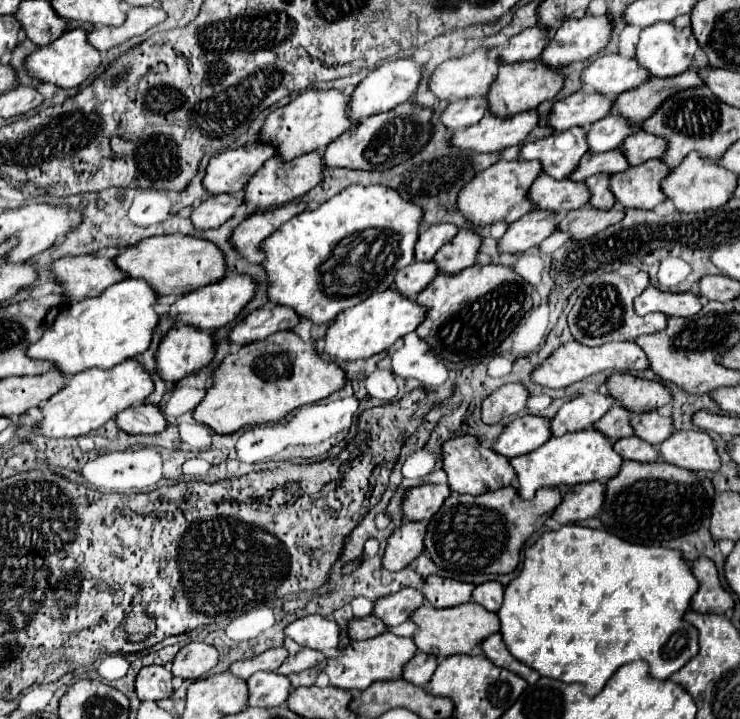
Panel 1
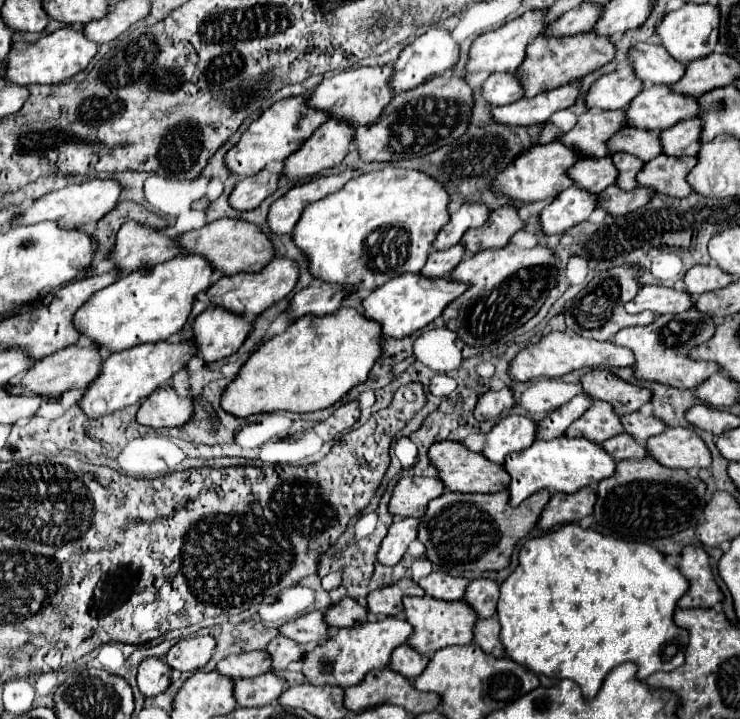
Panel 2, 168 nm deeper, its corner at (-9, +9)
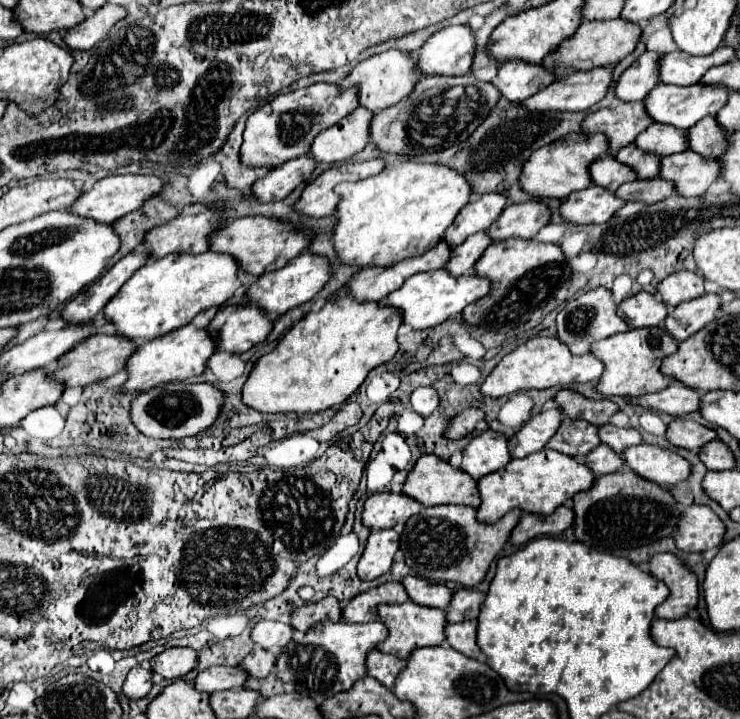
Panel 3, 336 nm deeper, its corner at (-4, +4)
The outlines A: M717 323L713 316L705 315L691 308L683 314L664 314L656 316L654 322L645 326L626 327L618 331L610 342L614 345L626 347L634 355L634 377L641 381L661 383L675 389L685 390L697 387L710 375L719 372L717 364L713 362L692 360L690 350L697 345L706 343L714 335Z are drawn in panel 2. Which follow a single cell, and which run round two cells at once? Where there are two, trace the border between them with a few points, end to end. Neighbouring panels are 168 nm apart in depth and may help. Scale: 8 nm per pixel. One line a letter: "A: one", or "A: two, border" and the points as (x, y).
A: one

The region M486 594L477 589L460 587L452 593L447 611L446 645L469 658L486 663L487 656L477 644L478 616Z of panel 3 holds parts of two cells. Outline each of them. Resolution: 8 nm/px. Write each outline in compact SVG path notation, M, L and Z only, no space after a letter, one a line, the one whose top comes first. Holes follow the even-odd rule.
M460 587L452 593L447 611L448 623L466 622L478 619L486 594L477 589Z
M478 619L448 623L445 630L446 645L469 658L486 663L487 656L483 654L481 647L477 644L477 625Z

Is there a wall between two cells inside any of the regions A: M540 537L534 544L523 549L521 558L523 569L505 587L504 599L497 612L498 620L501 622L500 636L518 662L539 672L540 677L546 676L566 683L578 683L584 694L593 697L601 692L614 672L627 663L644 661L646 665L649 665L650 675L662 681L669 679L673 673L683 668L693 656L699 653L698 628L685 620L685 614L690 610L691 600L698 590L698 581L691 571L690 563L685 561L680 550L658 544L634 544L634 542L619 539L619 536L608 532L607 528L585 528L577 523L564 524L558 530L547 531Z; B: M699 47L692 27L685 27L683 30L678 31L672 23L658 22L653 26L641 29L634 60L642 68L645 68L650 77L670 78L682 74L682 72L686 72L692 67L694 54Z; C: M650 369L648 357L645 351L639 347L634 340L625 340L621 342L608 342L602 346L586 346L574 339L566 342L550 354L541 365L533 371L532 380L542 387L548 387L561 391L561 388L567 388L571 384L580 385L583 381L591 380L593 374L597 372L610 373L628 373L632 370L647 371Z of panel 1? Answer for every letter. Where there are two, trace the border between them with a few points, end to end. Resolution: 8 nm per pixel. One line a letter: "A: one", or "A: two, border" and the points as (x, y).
A: one
B: one
C: one

